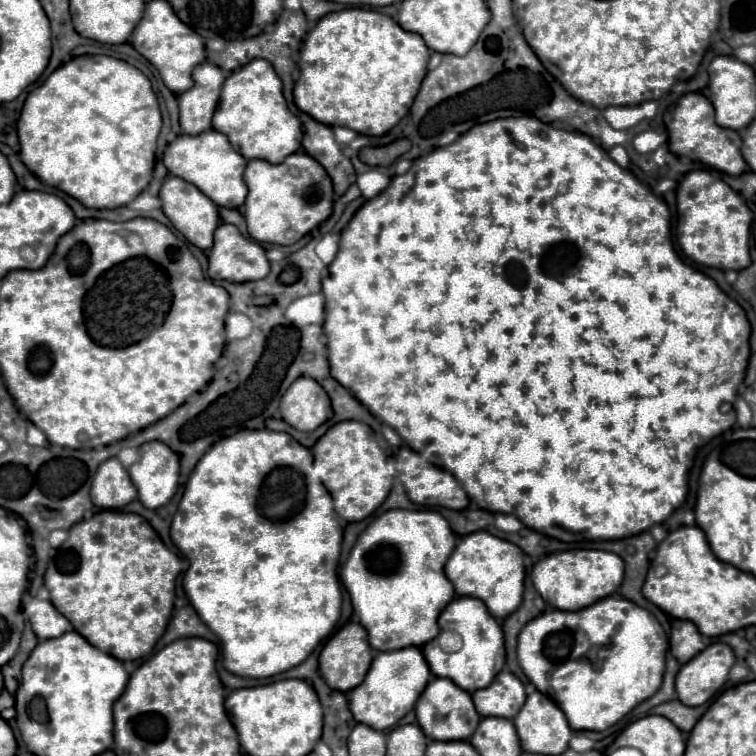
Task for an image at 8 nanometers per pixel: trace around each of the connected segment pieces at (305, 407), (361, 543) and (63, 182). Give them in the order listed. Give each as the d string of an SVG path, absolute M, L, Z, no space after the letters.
M298 377L280 399L282 419L298 431L314 431L328 419L330 399L312 377Z
M390 509L378 515L358 537L348 561L340 569L340 581L350 593L354 615L360 625L368 631L368 643L376 651L394 651L402 647L422 647L430 639L438 637L438 615L450 599L454 599L454 587L446 579L442 567L456 545L456 535L452 533L448 521L438 511L408 511Z
M80 55L60 65L42 85L28 93L18 117L20 159L46 185L58 187L78 199L84 207L116 209L128 205L148 187L160 127L160 105L148 77L142 71L108 55Z

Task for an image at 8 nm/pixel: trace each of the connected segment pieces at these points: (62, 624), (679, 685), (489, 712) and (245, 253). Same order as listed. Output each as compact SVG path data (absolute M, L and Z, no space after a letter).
M32 597L24 603L24 611L26 611L30 625L40 641L58 637L58 635L66 633L70 627L68 619L62 613L58 613L58 609L48 599Z
M712 643L704 651L700 651L690 663L684 663L676 675L676 693L684 705L696 707L710 701L726 683L728 671L734 665L734 653L726 643Z
M508 669L500 671L494 683L482 691L472 693L474 705L482 717L506 717L512 719L526 701L522 681Z
M222 223L218 225L218 229L214 231L214 245L208 253L208 275L212 279L222 277L226 281L234 281L234 283L244 283L244 281L256 281L256 279L264 279L270 273L270 261L266 257L266 251L252 239L246 239L236 225L230 223Z

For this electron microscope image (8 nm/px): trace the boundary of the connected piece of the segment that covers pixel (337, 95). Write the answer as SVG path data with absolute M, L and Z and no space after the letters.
M348 7L324 15L306 35L294 103L330 127L350 127L360 135L388 133L410 109L426 75L430 49L418 33L404 31L392 17Z

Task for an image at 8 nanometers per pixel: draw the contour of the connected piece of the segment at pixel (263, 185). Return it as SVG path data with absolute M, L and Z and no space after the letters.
M294 153L280 165L272 165L264 159L252 159L248 161L244 179L248 185L244 217L250 237L260 243L292 245L326 221L332 213L332 181L324 167L306 153Z

